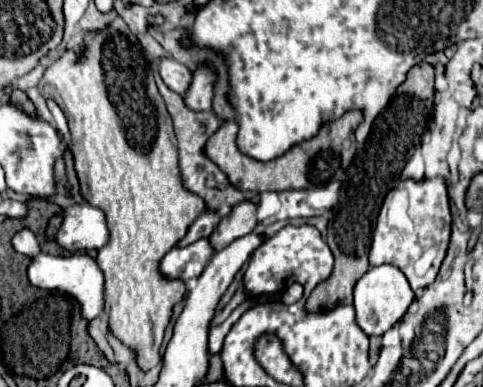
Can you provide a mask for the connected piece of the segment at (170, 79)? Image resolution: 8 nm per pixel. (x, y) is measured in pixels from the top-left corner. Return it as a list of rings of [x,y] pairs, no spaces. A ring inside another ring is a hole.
[[[163,58],[161,66],[159,66],[159,74],[163,78],[163,82],[173,90],[173,92],[187,92],[191,86],[191,70],[173,60],[173,58]]]

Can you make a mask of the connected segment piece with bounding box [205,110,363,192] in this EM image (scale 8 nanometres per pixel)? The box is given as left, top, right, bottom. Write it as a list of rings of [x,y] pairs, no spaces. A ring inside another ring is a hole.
[[[347,110],[337,120],[331,120],[321,126],[319,134],[315,138],[309,138],[307,142],[295,144],[289,148],[283,156],[271,160],[271,162],[259,162],[253,158],[247,158],[235,146],[235,138],[239,132],[239,126],[235,120],[227,120],[207,142],[205,152],[209,150],[209,158],[229,176],[231,184],[235,184],[241,190],[253,190],[253,192],[267,192],[267,190],[311,190],[317,186],[325,186],[333,180],[341,180],[347,172],[347,168],[353,162],[355,156],[355,128],[361,124],[363,112],[361,110]]]

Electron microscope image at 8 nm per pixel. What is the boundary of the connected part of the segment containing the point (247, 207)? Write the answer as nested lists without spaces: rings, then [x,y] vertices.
[[[243,200],[231,208],[231,212],[219,222],[217,230],[211,234],[211,246],[215,252],[223,250],[233,240],[253,232],[257,226],[257,204]]]

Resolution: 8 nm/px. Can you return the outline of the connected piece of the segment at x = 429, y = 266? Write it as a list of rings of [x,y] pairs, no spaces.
[[[437,176],[425,180],[403,180],[399,188],[387,192],[379,210],[369,252],[371,266],[393,264],[403,270],[413,290],[429,286],[435,280],[439,266],[447,254],[451,242],[451,220],[453,216],[445,178]]]

